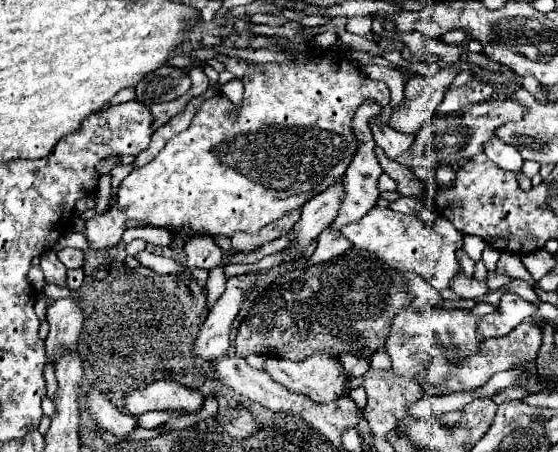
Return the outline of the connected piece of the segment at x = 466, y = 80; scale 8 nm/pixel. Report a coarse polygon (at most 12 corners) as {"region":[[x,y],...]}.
{"region":[[471,72],[455,76],[435,114],[491,100],[491,84]]}

